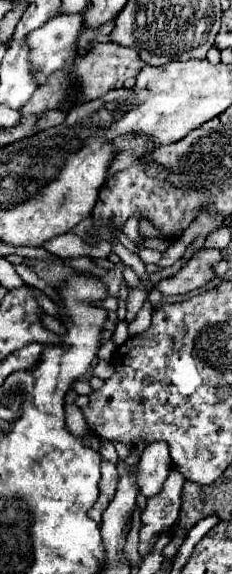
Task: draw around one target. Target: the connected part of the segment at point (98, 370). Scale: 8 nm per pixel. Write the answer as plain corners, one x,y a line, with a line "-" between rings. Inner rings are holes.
101,360
96,366
90,371
93,376
99,377
103,380
107,380
115,371
113,365
110,362

